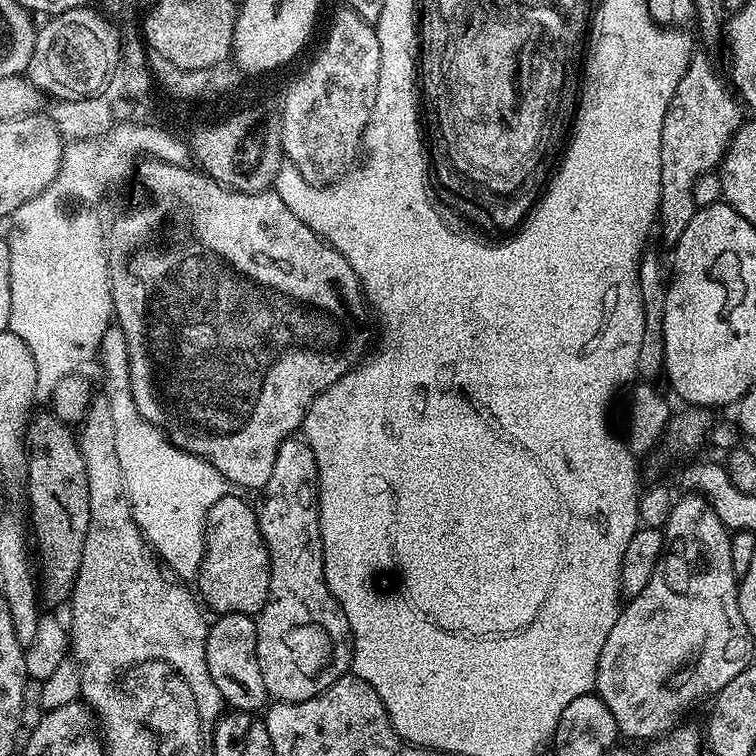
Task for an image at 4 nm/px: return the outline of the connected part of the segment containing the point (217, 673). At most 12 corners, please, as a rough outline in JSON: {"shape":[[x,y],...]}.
{"shape":[[256,620],[211,621],[206,666],[229,709],[269,703]]}

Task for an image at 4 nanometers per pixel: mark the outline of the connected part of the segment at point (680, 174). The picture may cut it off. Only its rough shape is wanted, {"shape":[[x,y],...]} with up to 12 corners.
{"shape":[[693,51],[662,118],[658,232],[697,210],[696,179],[745,123],[711,58]]}

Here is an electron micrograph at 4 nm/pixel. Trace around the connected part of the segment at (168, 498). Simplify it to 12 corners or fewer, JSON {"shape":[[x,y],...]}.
{"shape":[[139,414],[114,443],[132,518],[177,581],[202,566],[194,457]]}

